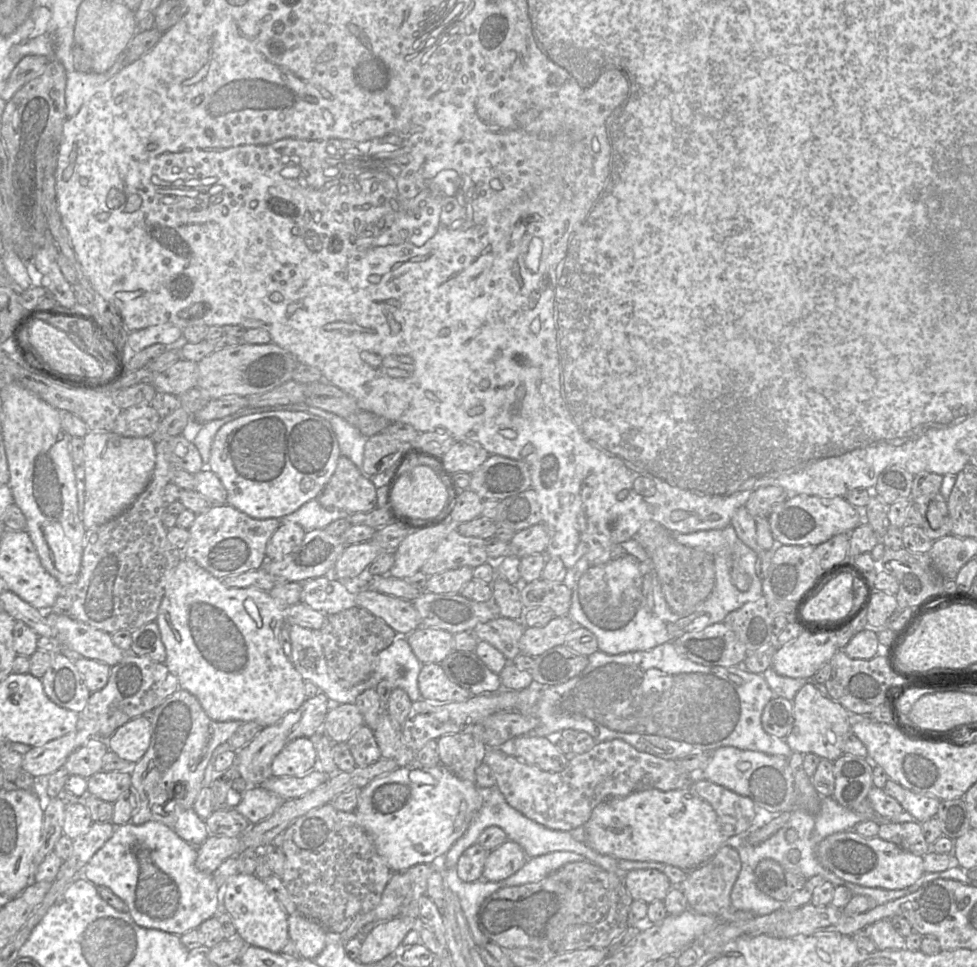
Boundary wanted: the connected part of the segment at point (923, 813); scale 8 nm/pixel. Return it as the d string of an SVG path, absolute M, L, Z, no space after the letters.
M888 779L885 792L895 798L919 823L923 823L937 814L940 800L934 796L922 795L910 791L895 781Z

